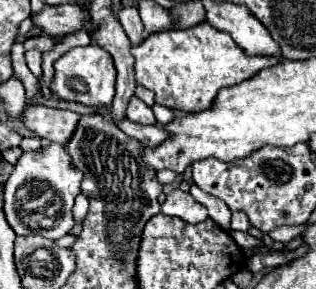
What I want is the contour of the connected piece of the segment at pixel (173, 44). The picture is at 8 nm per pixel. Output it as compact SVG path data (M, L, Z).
M208 22L184 30L150 34L140 46L132 48L132 56L136 58L136 82L152 90L158 104L184 112L202 112L210 108L220 88L236 86L282 60L282 56L244 54L226 32L208 26Z

